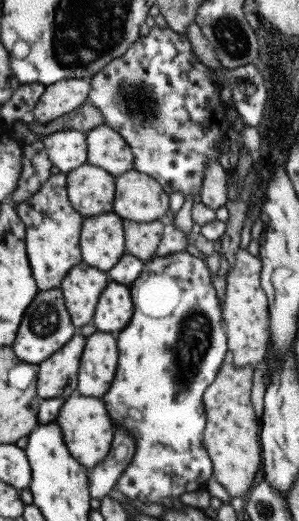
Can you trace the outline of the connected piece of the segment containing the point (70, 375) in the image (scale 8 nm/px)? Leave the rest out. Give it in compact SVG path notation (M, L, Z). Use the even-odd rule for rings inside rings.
M80 331L40 363L37 393L43 399L68 397L76 393L81 357L87 338Z

